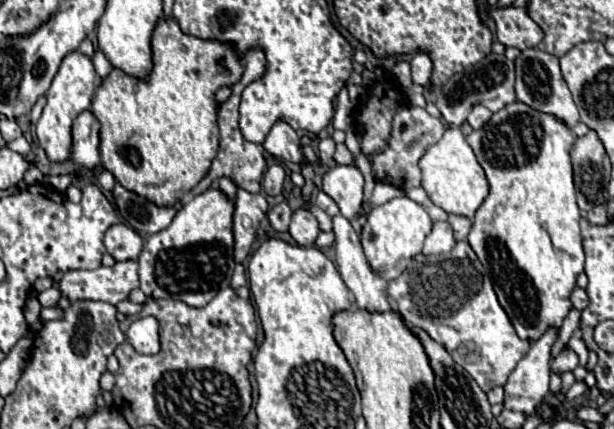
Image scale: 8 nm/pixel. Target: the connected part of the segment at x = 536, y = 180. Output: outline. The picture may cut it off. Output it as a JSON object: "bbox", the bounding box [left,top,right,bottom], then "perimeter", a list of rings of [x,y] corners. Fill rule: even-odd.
{"bbox":[466,101,584,341],"perimeter":[[[514,101],[494,113],[482,129],[472,131],[466,141],[474,149],[490,183],[490,195],[476,211],[468,243],[480,263],[490,271],[498,301],[508,313],[518,337],[532,341],[540,339],[550,325],[562,325],[562,319],[572,309],[568,299],[570,291],[576,287],[576,277],[584,271],[584,251],[578,225],[580,209],[576,205],[574,173],[570,165],[570,149],[576,135],[558,117]]]}

